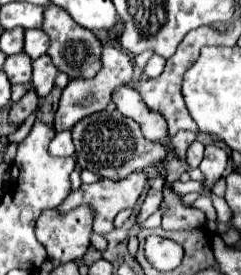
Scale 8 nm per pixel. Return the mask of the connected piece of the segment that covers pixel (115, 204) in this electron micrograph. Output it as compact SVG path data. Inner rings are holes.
M131 173L123 181L101 179L93 185L81 185L81 189L71 193L55 211L69 213L79 205L87 205L93 209L93 231L99 235L107 235L109 231L113 231L115 215L135 205L145 183L145 173Z

